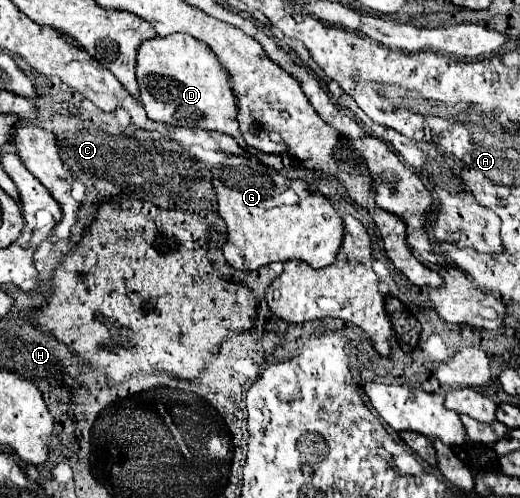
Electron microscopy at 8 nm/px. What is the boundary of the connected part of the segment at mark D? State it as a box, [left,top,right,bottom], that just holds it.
[136,33,242,143]

